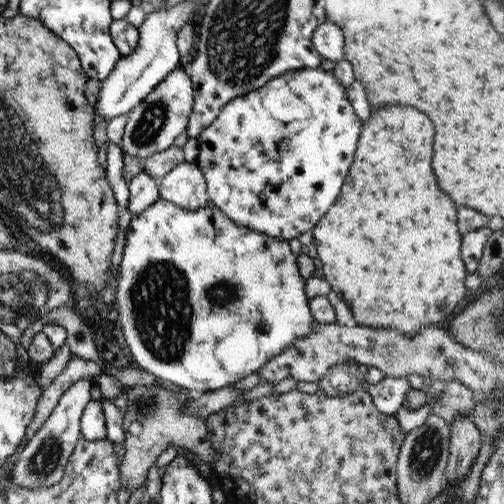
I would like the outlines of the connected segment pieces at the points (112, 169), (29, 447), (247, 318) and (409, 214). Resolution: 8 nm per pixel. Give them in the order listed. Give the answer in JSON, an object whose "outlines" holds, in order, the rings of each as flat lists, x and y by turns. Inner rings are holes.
{"outlines":[[[107,141,106,161,104,165,105,178,113,191,113,198,119,212,126,209,128,201,127,181,123,179,123,155,121,149,111,141]],[[90,378,73,381,57,400,57,404,41,424,27,440,25,448,19,452,17,460,10,471,10,483,29,489,39,486,49,486,57,483,62,477,65,464,73,452,79,434,79,420,85,405,94,397]],[[161,198,141,212,135,219,131,219,127,230,124,232,124,245,119,263,119,277,115,285,115,306,117,313,113,318,119,322,123,333,126,349,129,350,133,362,140,370,153,374,155,378,167,380,168,383,184,390,202,390,202,392,217,390,245,378,247,374,255,372,271,360,271,358,284,352,295,340,305,338,313,332,316,322,309,311,309,299,305,295,305,280,297,271,296,255,289,251,287,241,279,240,267,234,247,230,245,226,237,226,229,221,217,208,209,205,197,211,185,211]],[[389,106,389,108,371,111,367,122,363,122,356,143,356,150,351,161,351,166,343,181,343,186,335,198,332,206,311,228,315,250,321,261,321,274,329,283,330,290,336,292,342,301,349,307,352,320,357,325,369,326,369,328,395,328,405,336,415,336,421,328,431,327,447,319,457,306,457,302,465,296,466,268,463,266,460,250,460,236,457,232,457,218,455,218,455,206,453,202,435,186,435,176,429,166,431,162,431,138,433,138,433,124,425,114,417,112,409,106]]]}

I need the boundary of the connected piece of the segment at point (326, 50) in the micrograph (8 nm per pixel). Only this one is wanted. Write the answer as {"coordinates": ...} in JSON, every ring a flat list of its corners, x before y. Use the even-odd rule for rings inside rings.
{"coordinates":[[325,21,316,26,311,33,311,44,320,58,336,63,344,59,343,32,333,22]]}

